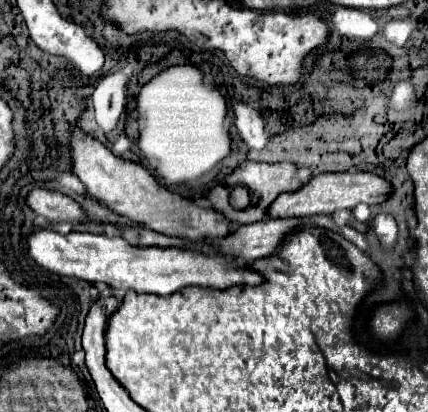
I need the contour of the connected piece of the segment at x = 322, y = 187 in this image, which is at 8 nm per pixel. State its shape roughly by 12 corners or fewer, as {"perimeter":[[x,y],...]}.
{"perimeter":[[373,172],[317,174],[271,204],[271,218],[381,204],[393,184]]}

